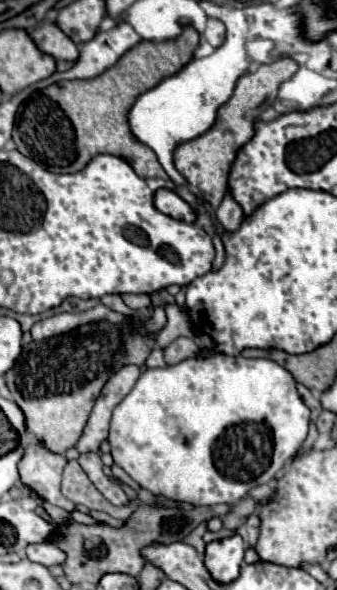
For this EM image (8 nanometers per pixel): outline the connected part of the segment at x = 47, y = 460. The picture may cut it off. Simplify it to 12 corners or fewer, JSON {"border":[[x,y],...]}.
{"border":[[30,436],[20,480],[46,502],[72,512],[60,492],[66,458]]}

